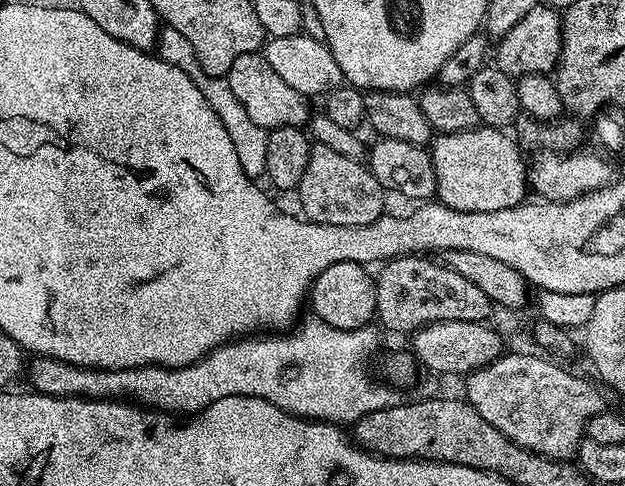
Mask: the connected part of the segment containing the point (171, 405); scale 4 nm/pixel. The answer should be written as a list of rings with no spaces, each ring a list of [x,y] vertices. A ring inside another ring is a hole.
[[[315,316],[306,318],[287,332],[241,336],[225,342],[189,366],[139,366],[129,370],[95,370],[85,366],[75,366],[57,358],[36,356],[31,359],[27,367],[26,378],[32,381],[31,389],[37,394],[89,400],[132,399],[141,407],[173,416],[195,416],[201,410],[205,410],[210,403],[230,396],[261,398],[286,411],[287,414],[295,414],[298,418],[333,424],[345,424],[344,422],[355,424],[362,416],[370,416],[370,412],[378,412],[397,405],[398,398],[387,381],[372,382],[372,357],[380,346],[381,334],[375,325],[369,324],[357,330],[339,330],[326,324],[321,318]]]

